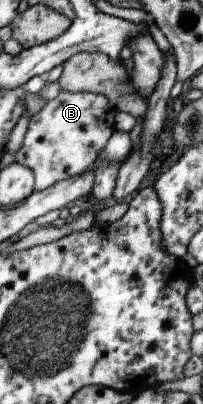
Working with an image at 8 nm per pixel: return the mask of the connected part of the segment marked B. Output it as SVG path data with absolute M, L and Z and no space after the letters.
M62 90L56 99L47 102L42 111L38 111L31 117L22 149L16 155L16 163L34 171L35 191L50 189L56 183L68 181L68 179L92 169L97 161L98 154L104 149L108 138L113 134L110 131L112 123L114 123L114 109L108 107L106 96L86 91L70 92Z

